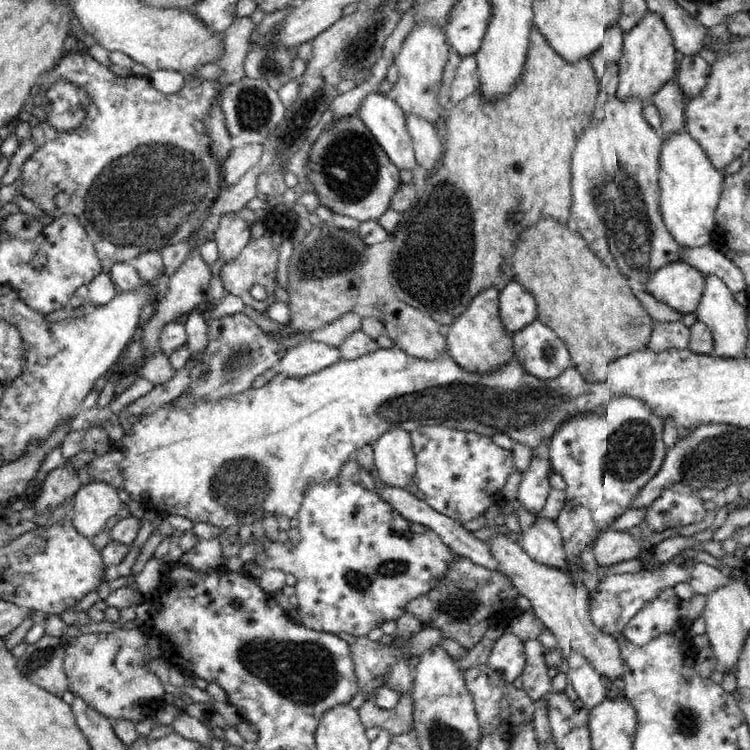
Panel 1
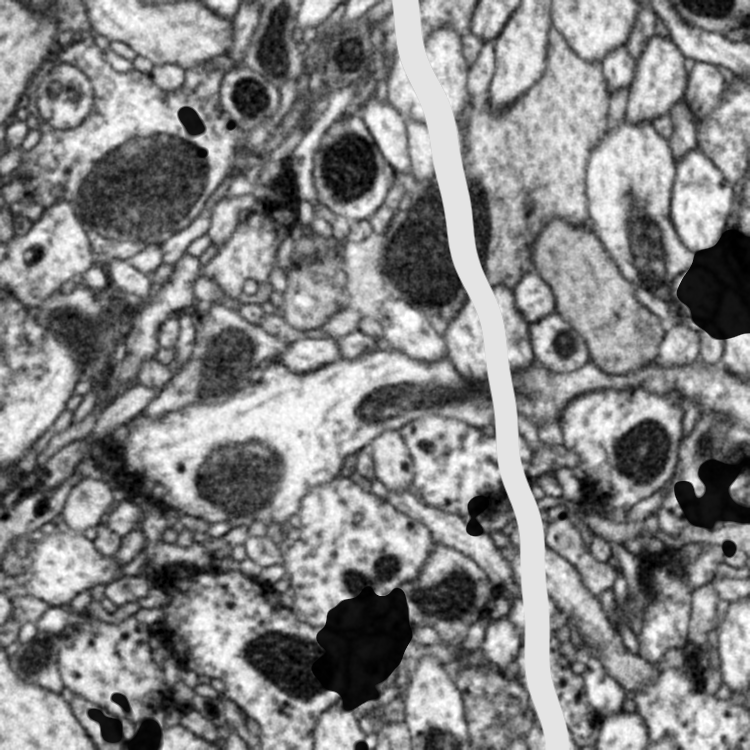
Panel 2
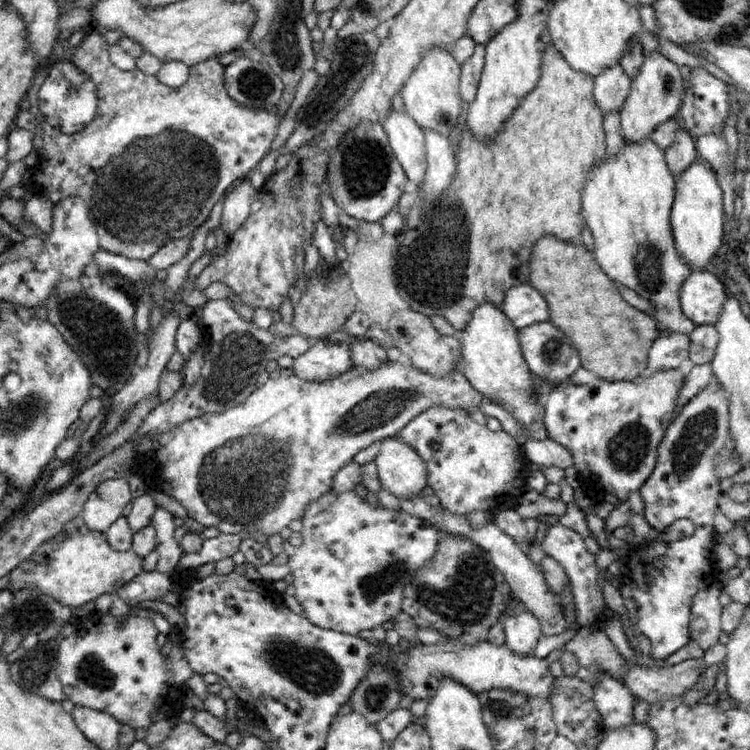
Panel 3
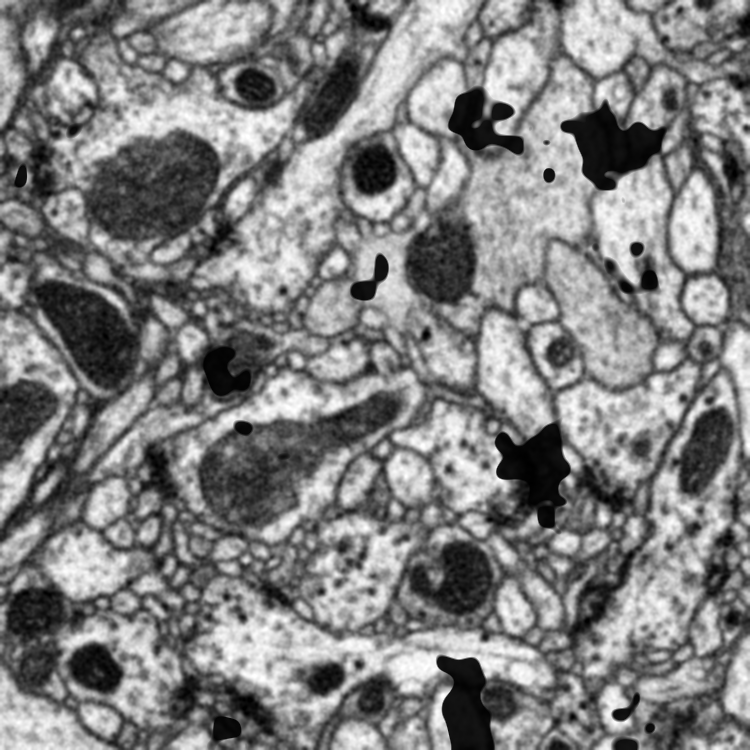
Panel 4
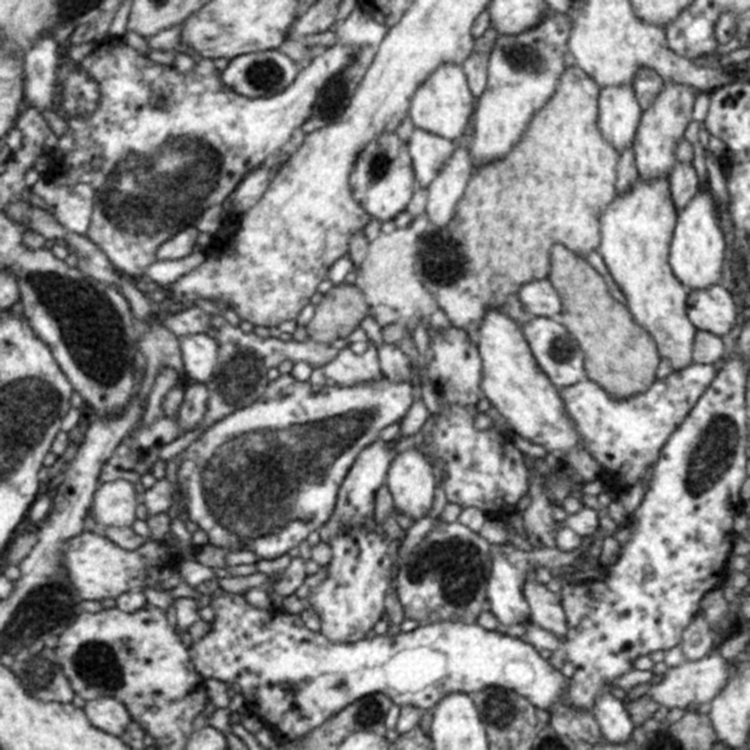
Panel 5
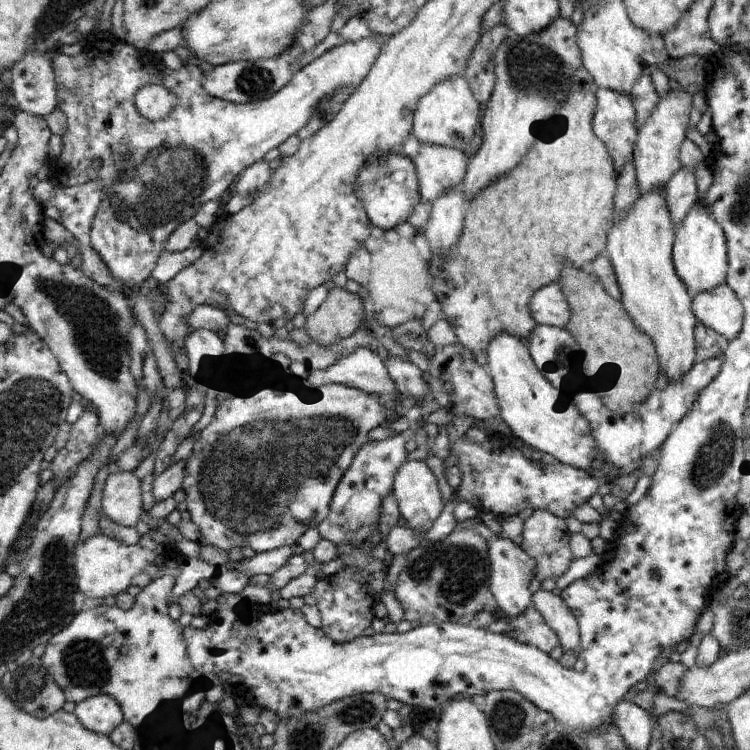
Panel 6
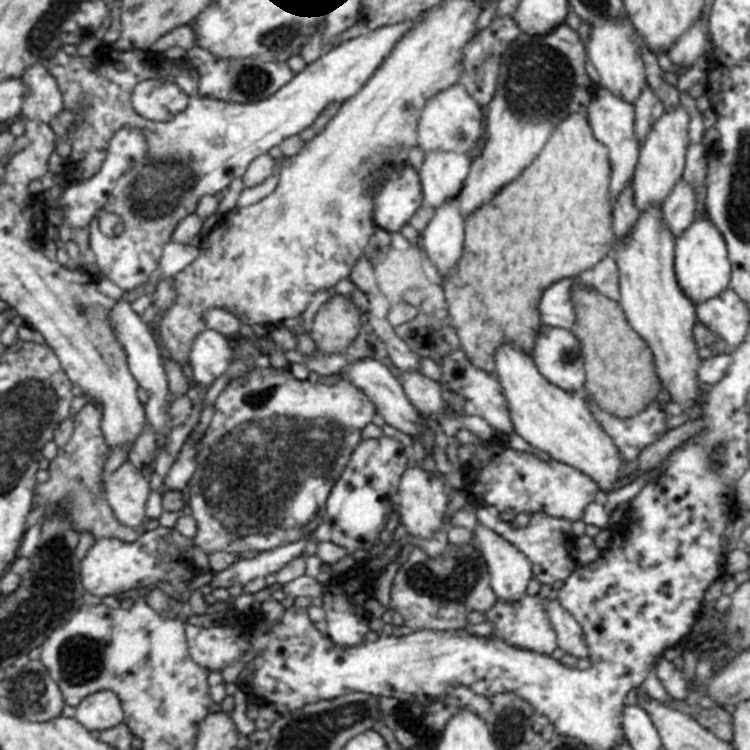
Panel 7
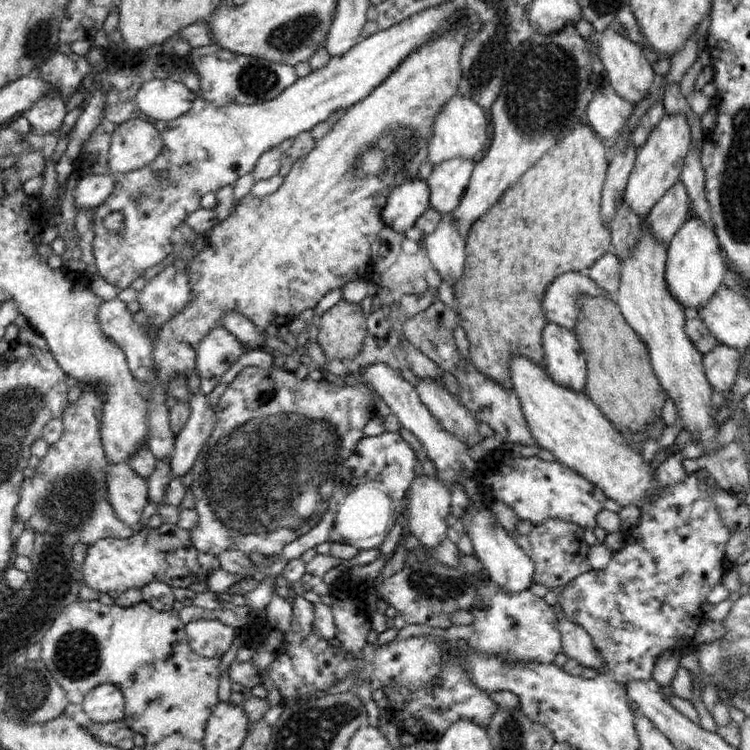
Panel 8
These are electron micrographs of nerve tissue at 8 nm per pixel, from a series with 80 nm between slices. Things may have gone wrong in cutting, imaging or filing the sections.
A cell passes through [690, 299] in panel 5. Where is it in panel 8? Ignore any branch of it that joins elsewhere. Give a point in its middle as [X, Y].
[732, 319]

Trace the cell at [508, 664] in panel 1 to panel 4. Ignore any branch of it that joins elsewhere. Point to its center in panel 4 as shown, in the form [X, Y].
[517, 617]

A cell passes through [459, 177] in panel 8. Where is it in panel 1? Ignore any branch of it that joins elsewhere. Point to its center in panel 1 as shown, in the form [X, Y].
[384, 118]

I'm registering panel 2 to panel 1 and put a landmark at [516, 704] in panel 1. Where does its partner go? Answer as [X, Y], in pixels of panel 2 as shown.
[504, 698]

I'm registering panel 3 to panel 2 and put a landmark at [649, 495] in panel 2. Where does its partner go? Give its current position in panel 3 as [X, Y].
[632, 494]

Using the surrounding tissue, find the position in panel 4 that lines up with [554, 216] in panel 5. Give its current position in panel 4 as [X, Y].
[555, 219]

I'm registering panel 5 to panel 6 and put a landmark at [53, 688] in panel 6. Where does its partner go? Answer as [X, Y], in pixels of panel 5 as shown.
[61, 685]

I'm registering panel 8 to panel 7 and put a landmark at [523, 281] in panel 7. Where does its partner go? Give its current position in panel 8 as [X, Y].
[522, 276]

